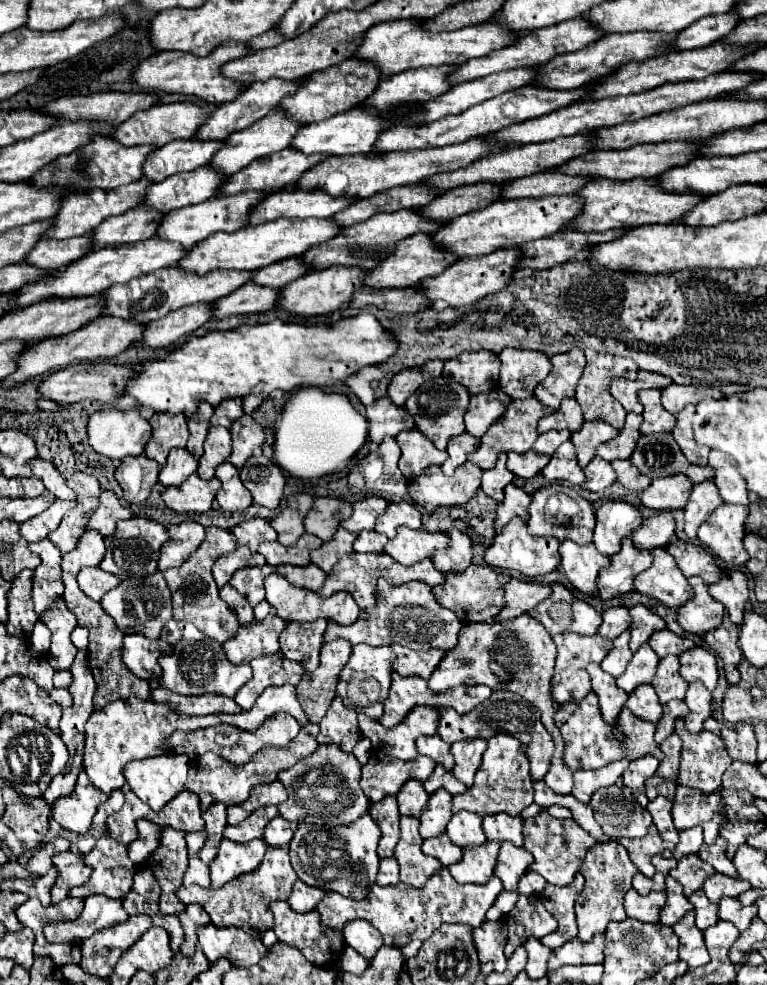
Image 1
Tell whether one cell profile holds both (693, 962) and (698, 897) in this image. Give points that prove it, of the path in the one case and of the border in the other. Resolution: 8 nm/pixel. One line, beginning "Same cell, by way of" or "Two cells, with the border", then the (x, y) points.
Two cells, with the border (693, 910), (695, 912), (696, 926), (701, 931), (703, 931)

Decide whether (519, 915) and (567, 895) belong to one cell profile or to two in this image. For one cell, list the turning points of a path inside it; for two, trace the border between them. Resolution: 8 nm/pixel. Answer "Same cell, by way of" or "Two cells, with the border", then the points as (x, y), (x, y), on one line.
Two cells, with the border (538, 896), (542, 904), (556, 918), (558, 923), (558, 929), (553, 934), (548, 934), (540, 939)

